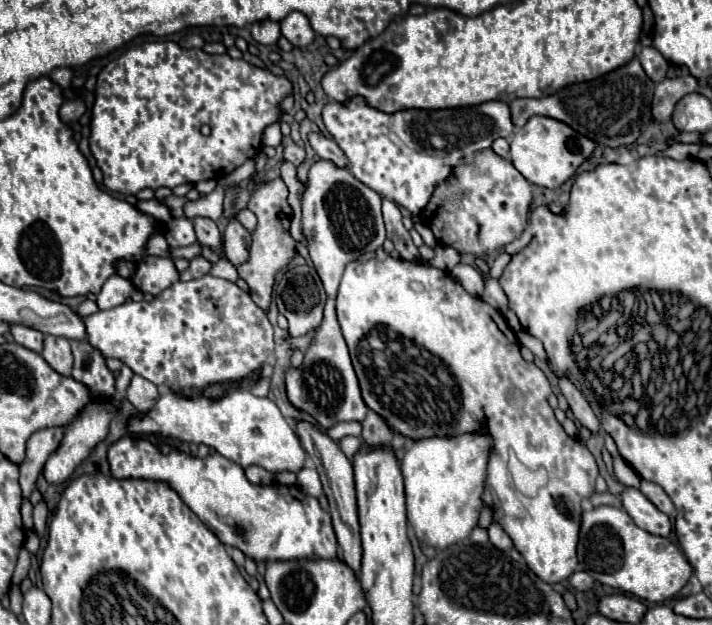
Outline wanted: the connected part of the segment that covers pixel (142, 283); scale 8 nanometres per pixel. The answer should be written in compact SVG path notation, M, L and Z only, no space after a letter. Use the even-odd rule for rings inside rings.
M144 257L136 273L132 277L132 283L142 291L150 295L162 293L166 287L178 281L178 271L174 267L174 261L170 257Z

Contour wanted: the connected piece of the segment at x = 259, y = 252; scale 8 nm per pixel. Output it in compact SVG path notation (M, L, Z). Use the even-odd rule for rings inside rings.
M276 177L276 179L268 181L266 185L262 185L260 189L256 189L250 195L250 201L246 205L258 217L258 227L252 233L250 257L244 265L238 265L238 275L248 283L250 297L254 299L254 303L264 311L268 311L268 307L270 307L274 275L290 263L290 259L294 257L294 251L296 251L296 241L284 235L284 233L288 233L292 215L292 209L287 203L288 195L288 187L284 185L284 181L280 177Z

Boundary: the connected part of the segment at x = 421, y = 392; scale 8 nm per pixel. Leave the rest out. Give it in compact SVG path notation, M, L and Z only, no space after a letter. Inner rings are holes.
M394 257L348 263L336 295L336 313L360 381L362 397L394 431L410 439L434 435L454 437L480 429L484 415L490 415L488 431L494 437L494 449L482 499L494 507L494 519L510 535L526 565L544 583L554 585L568 579L578 565L576 543L582 515L580 503L594 493L598 465L586 445L568 437L556 421L548 405L548 395L552 391L546 375L534 363L522 359L520 343L508 323L504 329L502 315L486 301L472 297L450 273ZM511 454L523 464L522 471L546 469L544 485L534 497L518 493L511 473L513 462L509 463Z

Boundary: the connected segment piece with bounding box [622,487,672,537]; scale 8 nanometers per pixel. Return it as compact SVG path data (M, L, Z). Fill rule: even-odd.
M628 487L622 493L622 505L640 529L644 529L652 535L660 535L660 537L670 535L672 525L670 525L668 515L664 515L660 509L656 509L656 505L652 505L652 501L648 501L638 489Z

